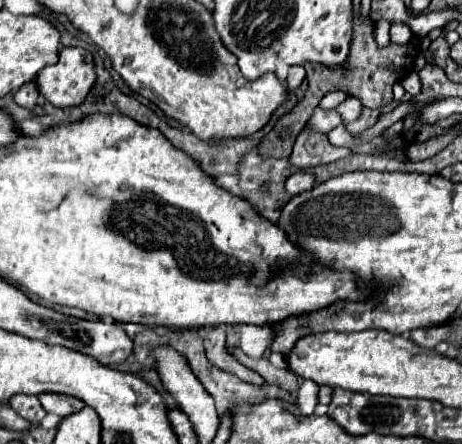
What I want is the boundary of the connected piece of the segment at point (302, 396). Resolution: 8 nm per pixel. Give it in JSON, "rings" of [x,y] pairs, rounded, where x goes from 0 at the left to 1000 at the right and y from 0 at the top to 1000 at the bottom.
{"rings":[[[658,854],[654,863],[649,863],[649,876],[645,876],[645,885],[641,885],[641,912],[645,912],[645,921],[649,921],[649,930],[654,935],[671,935],[671,930],[680,930],[680,912],[684,912],[684,903],[688,903],[688,863],[680,863],[680,858],[667,858],[667,854]]]}

